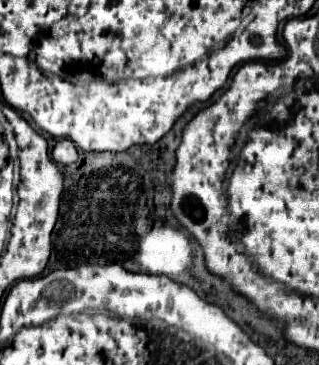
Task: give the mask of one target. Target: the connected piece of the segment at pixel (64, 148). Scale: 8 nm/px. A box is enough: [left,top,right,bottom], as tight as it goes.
[52,139,78,165]

